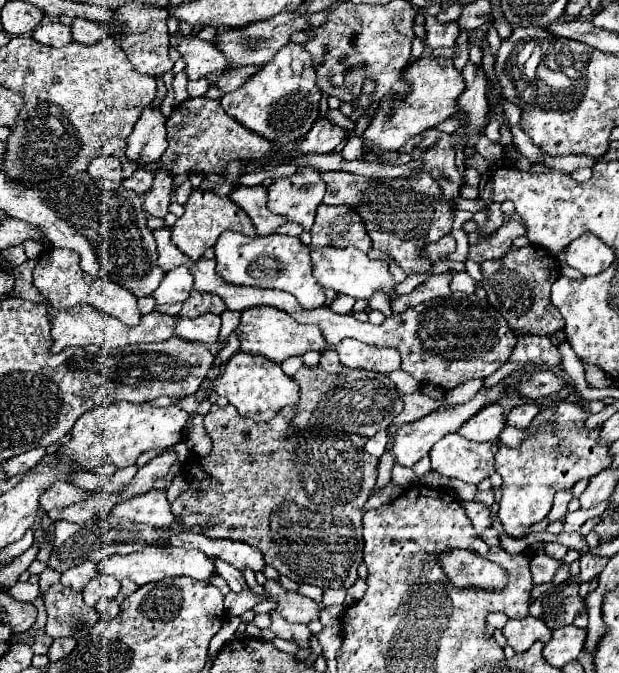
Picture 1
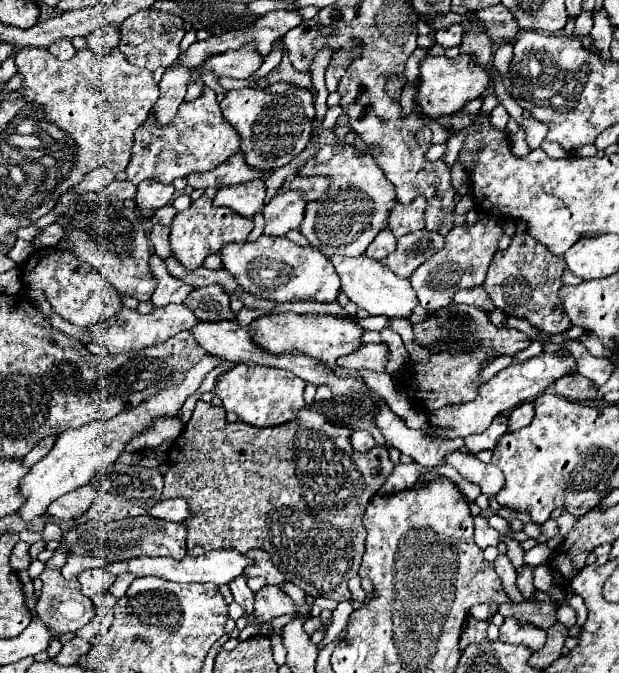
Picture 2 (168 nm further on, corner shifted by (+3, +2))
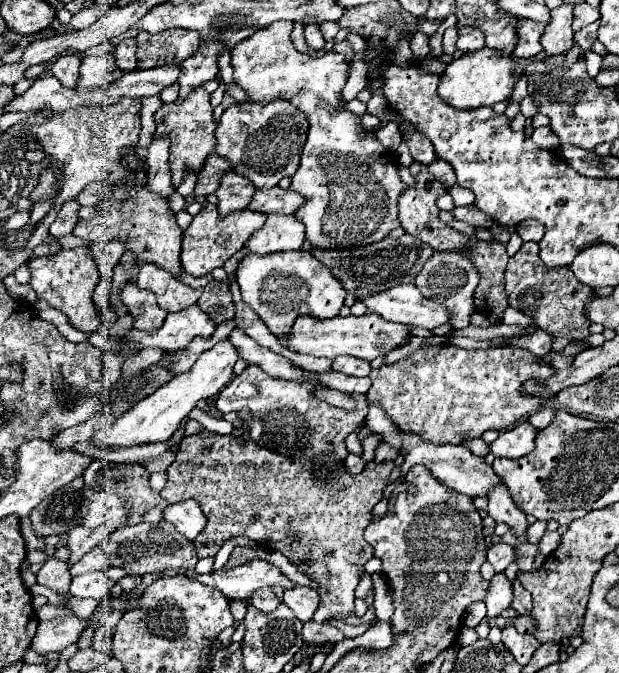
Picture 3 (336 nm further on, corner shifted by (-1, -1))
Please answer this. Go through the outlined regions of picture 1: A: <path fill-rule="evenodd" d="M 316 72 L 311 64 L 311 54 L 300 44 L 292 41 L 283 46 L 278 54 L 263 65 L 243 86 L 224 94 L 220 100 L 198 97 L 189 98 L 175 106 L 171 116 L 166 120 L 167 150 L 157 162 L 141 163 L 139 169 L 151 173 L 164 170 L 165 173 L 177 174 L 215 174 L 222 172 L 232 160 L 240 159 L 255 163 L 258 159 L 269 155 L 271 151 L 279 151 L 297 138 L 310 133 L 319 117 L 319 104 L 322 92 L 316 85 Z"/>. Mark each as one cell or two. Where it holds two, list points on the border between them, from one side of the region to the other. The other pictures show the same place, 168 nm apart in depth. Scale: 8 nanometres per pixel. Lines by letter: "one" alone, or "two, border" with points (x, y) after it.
A: two, border (220, 100), (220, 104), (229, 115), (248, 129), (267, 139), (272, 144), (274, 150)

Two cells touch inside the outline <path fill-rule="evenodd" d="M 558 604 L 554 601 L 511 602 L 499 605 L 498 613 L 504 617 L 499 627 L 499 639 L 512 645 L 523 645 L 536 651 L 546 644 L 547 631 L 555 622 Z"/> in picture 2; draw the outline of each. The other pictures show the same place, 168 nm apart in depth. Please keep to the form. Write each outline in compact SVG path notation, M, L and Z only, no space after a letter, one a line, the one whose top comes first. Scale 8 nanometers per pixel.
M523 600L518 604L511 602L499 605L498 613L504 619L512 617L512 619L533 624L537 628L548 631L555 622L558 622L556 610L558 610L558 604L555 601L530 602Z
M510 617L505 618L499 628L499 639L504 643L523 645L533 651L540 650L546 644L547 631L533 624L520 622Z

